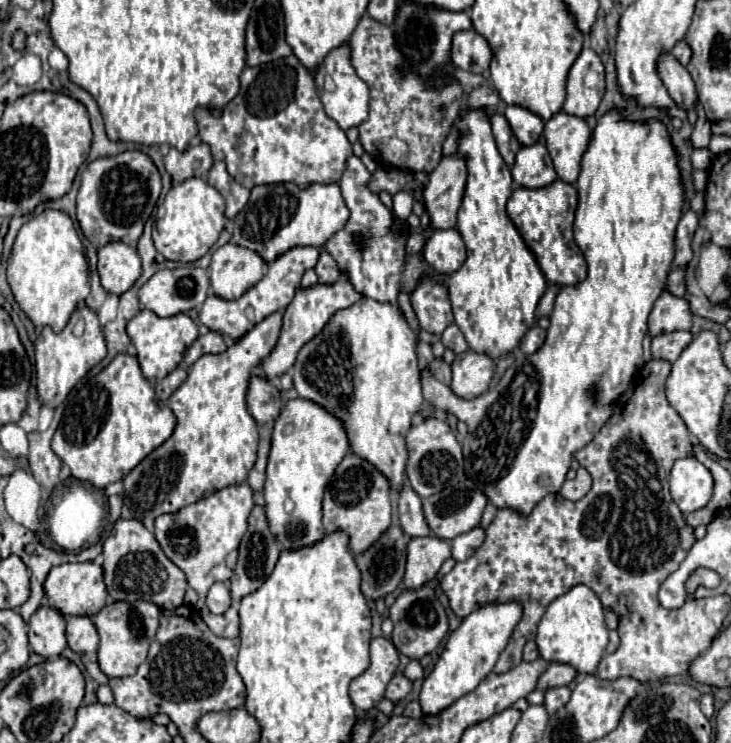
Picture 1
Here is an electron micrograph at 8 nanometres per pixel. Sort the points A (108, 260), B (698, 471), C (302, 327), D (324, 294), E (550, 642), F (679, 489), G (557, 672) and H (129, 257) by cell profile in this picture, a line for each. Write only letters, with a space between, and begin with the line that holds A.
A H
B F
C D
E
G

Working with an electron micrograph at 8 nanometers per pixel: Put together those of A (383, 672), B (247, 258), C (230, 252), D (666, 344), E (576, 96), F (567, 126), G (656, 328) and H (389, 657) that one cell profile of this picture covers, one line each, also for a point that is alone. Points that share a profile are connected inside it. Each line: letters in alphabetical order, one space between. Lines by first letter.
A H
B C
D
E
F
G

